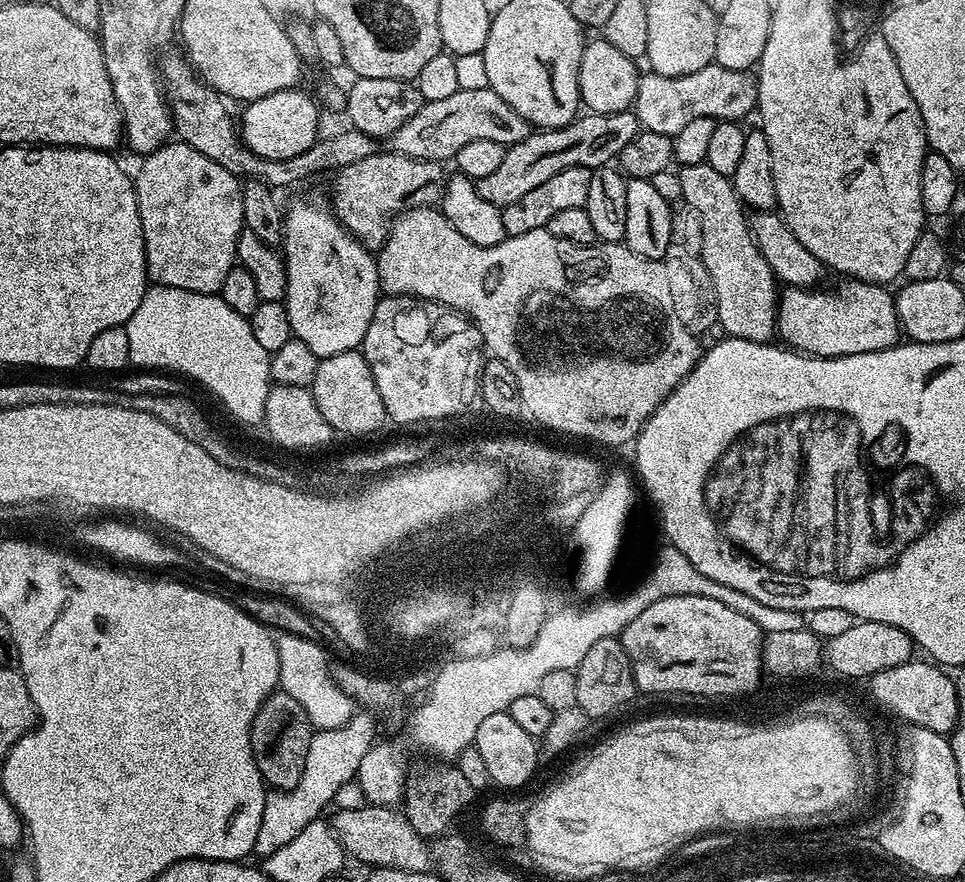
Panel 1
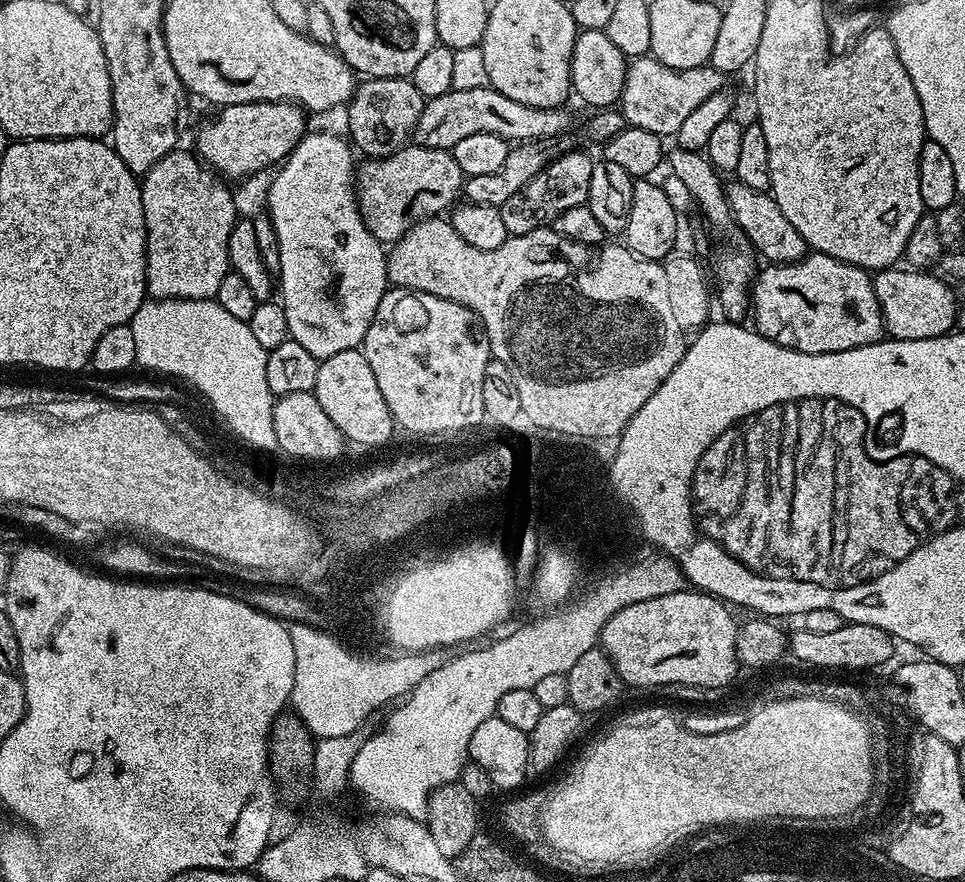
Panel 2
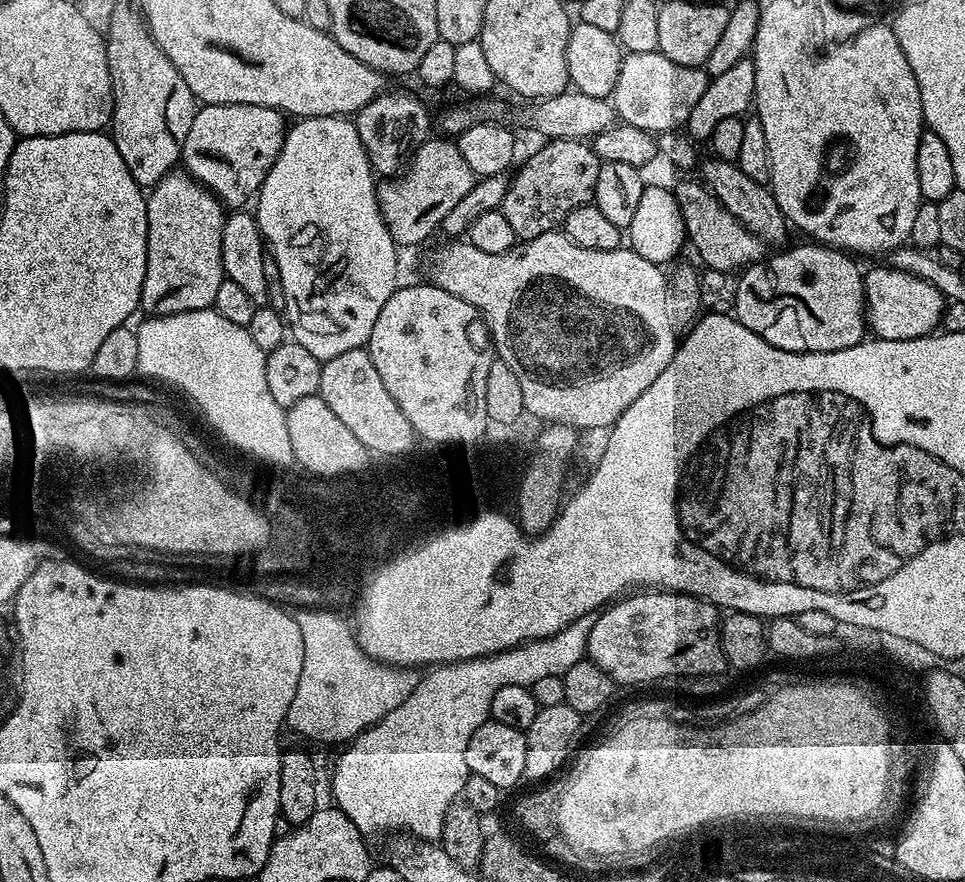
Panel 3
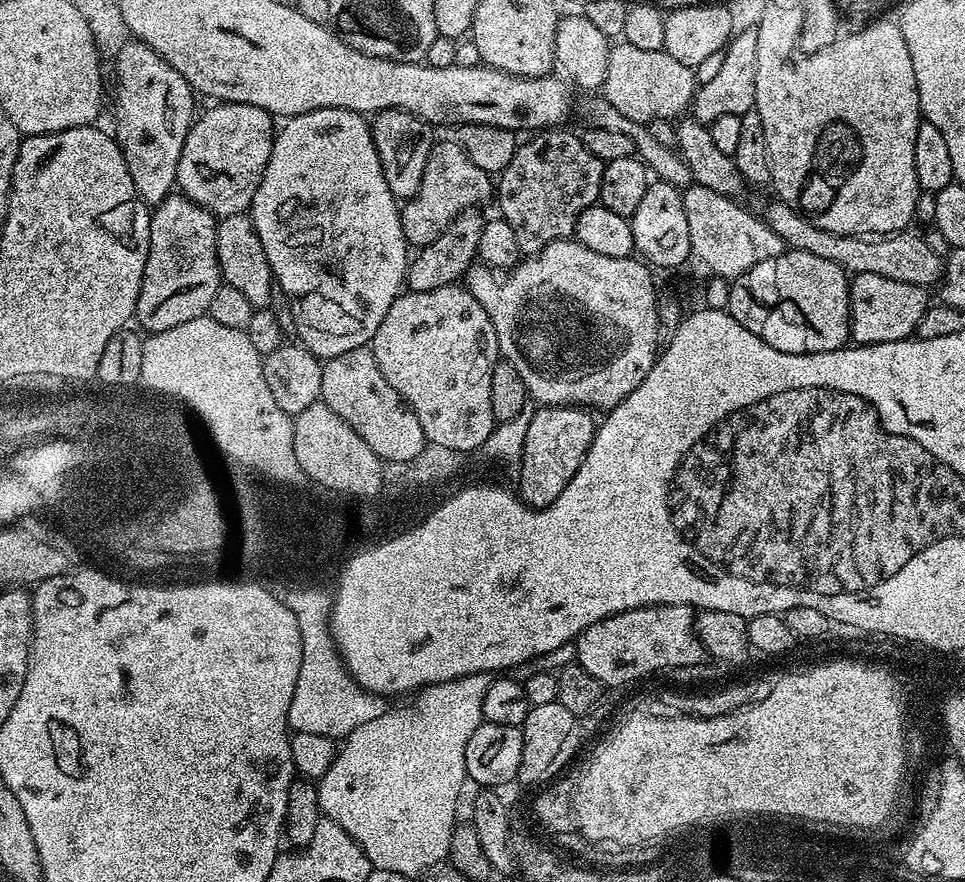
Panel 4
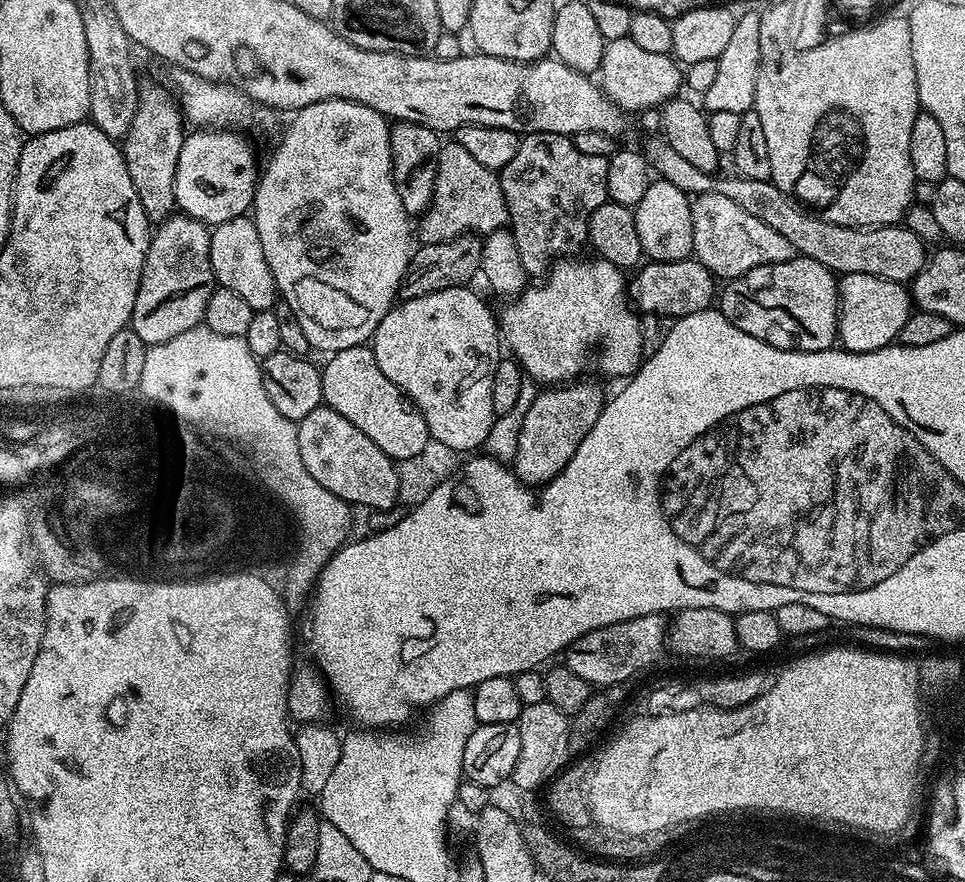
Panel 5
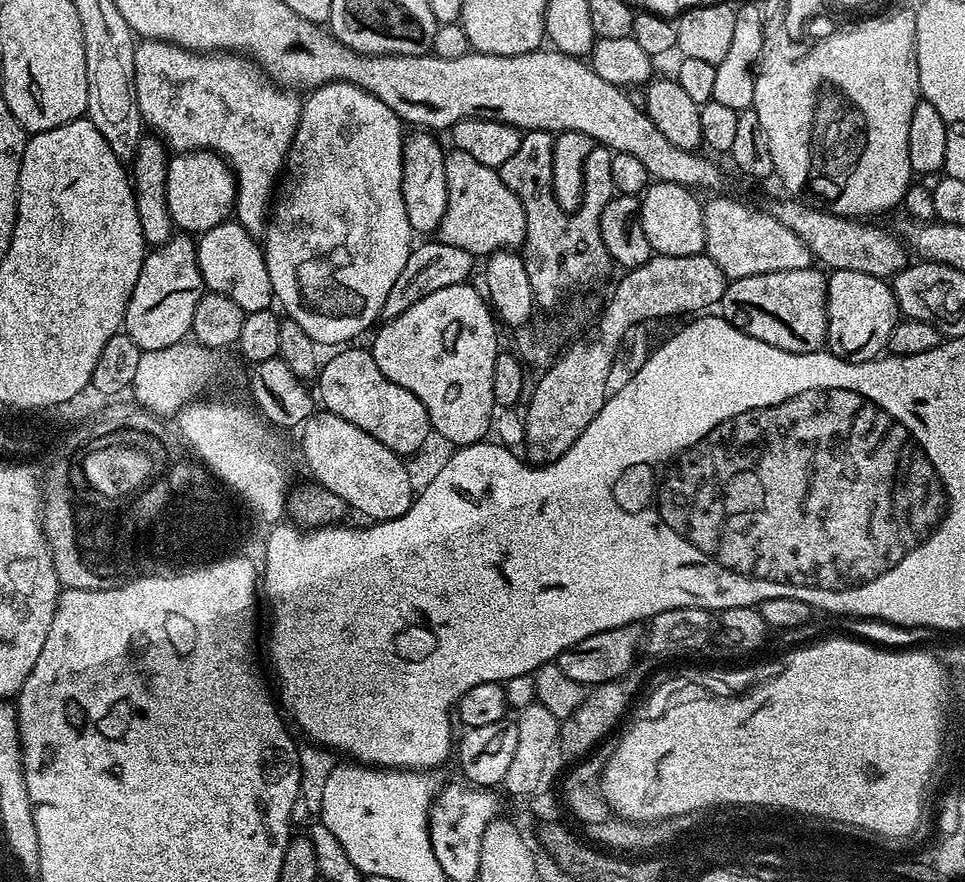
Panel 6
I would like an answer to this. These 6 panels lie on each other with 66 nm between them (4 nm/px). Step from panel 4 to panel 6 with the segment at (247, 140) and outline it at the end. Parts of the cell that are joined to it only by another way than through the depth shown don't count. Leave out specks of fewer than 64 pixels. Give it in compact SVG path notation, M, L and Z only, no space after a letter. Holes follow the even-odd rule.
M214 152L173 155L168 163L166 206L173 225L188 234L199 234L223 224L236 206L236 173Z

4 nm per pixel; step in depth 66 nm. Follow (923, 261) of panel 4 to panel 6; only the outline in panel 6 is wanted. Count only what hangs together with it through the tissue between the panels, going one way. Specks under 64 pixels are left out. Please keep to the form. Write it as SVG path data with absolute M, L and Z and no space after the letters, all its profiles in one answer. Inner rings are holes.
M783 199L769 205L768 211L782 226L792 230L802 242L806 242L806 248L810 250L813 259L825 269L858 270L860 273L888 280L908 266L910 256L907 247L897 235L894 237L880 228L866 226L864 224L867 223L857 222L849 217L835 216L816 206L810 208L800 203L800 200Z

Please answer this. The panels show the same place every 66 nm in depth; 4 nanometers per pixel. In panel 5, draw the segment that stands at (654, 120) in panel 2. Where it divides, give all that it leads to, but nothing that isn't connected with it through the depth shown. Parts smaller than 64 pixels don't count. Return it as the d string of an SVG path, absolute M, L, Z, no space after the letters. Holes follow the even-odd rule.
M630 37L618 38L607 41L604 45L604 57L600 63L598 73L599 83L602 91L609 100L621 108L625 113L639 114L648 108L660 108L668 100L677 99L679 88L682 88L682 68L671 55L650 54L650 50L642 50L642 46L637 46Z

